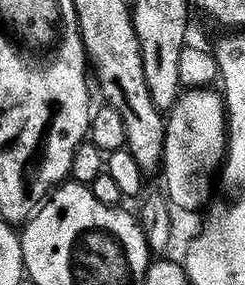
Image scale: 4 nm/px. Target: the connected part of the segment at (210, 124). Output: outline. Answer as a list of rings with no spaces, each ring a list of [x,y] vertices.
[[[213,88],[186,89],[181,92],[165,118],[163,155],[163,171],[165,170],[163,190],[168,201],[177,210],[178,208],[197,210],[210,201],[209,189],[212,186],[214,189],[215,179],[225,160],[226,145],[227,123],[224,97]]]

